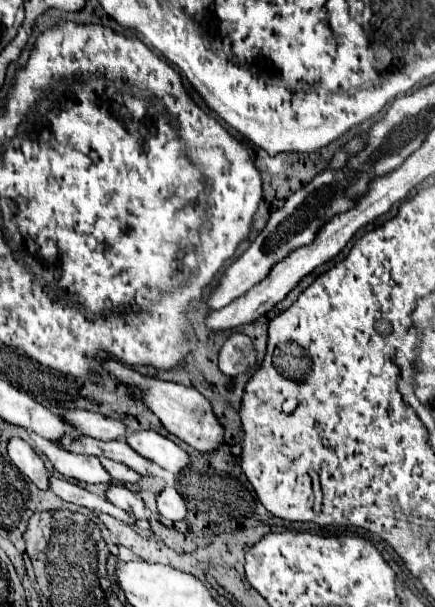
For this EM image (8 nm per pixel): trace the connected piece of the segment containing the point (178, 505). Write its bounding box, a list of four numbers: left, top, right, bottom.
[156,487,188,521]

